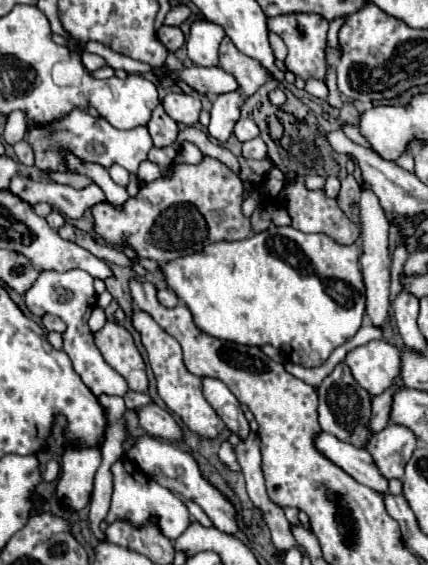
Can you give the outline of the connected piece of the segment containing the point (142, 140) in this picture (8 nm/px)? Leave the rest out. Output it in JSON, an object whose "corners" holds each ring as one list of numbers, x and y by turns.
{"corners":[[72,110,66,118,52,122,46,128,34,128,28,132,28,144,34,148,36,154,36,168,40,170,64,170,66,166,60,156,60,148,72,150,78,158,86,162,98,162,106,168,112,164,124,166,128,172,136,172,138,164,146,160,148,150,152,148,152,138,148,134,146,126,138,126,132,130,116,130,102,118,92,118,88,112,82,110]]}

